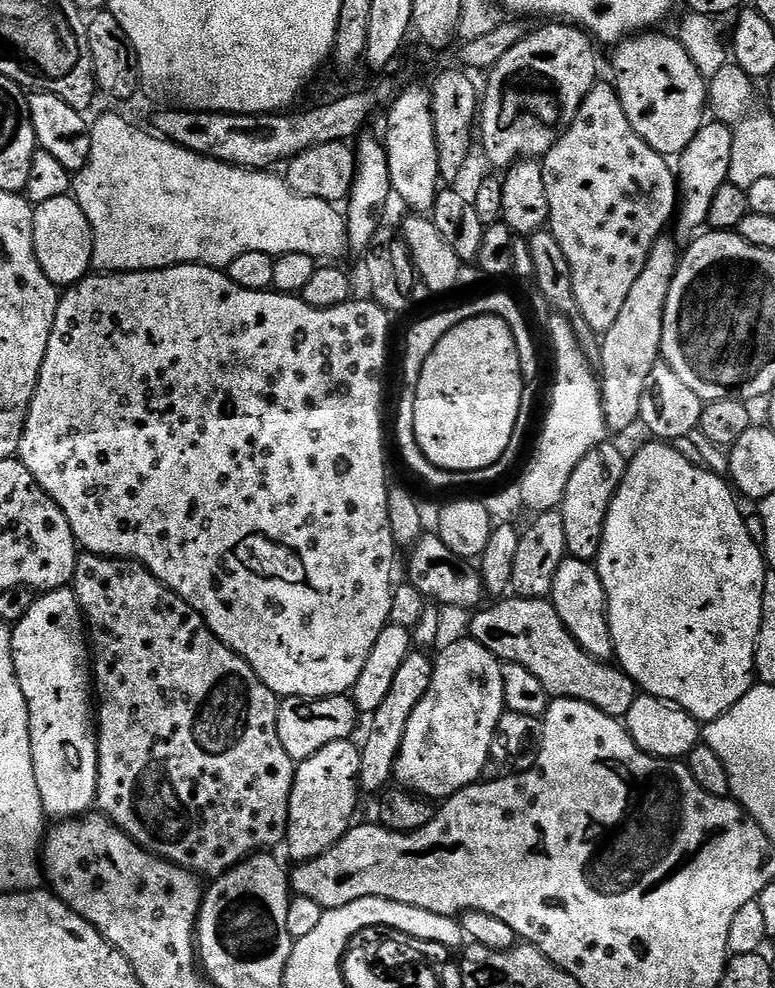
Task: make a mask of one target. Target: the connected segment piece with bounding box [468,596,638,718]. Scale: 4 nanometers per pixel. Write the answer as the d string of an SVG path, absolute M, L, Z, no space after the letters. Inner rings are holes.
M510 596L490 608L479 609L471 624L471 639L486 646L496 658L505 663L526 666L530 674L547 681L552 676L551 695L556 698L581 700L601 708L608 716L627 717L634 706L638 689L623 668L612 662L595 660L562 625L557 610L547 599L526 599Z

